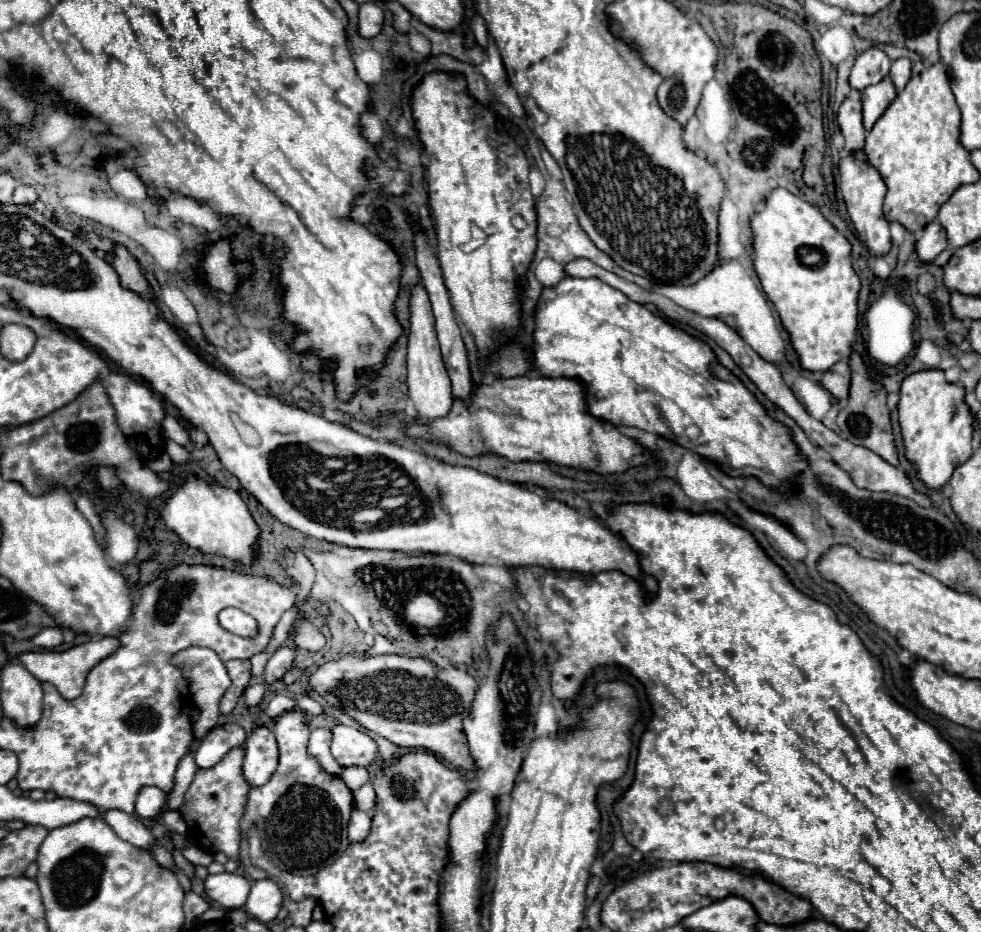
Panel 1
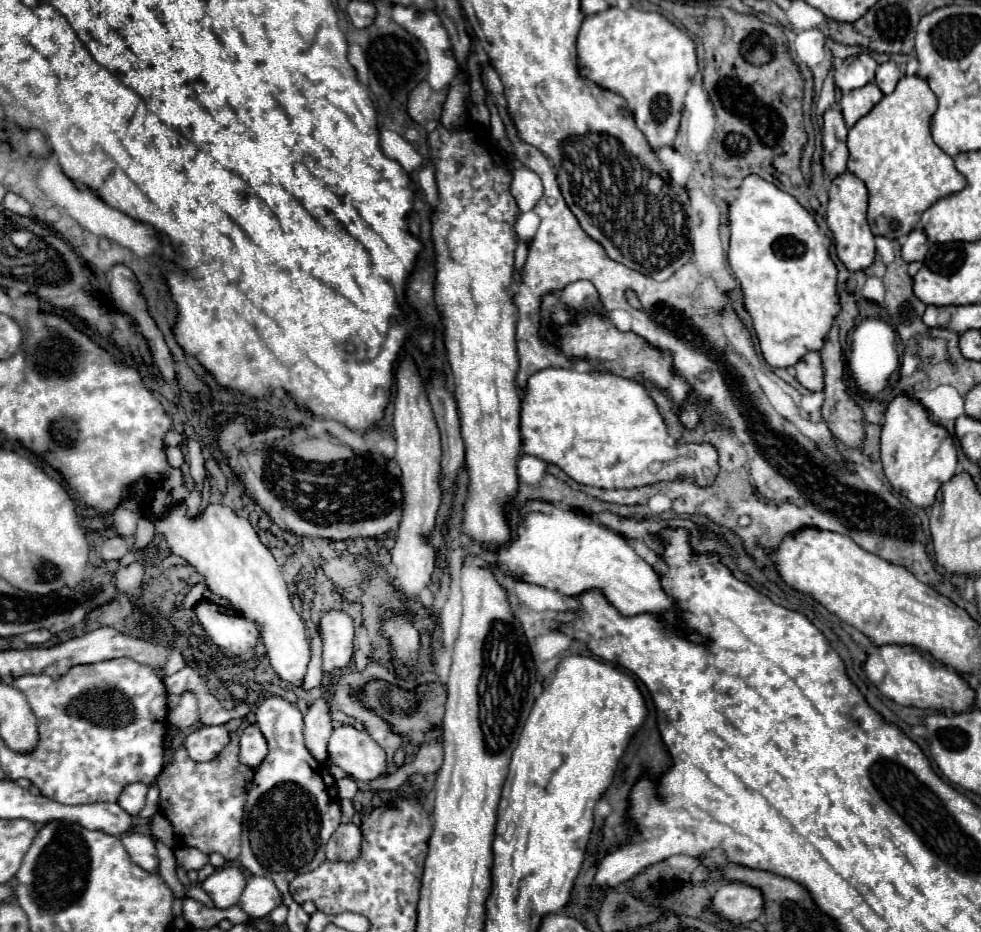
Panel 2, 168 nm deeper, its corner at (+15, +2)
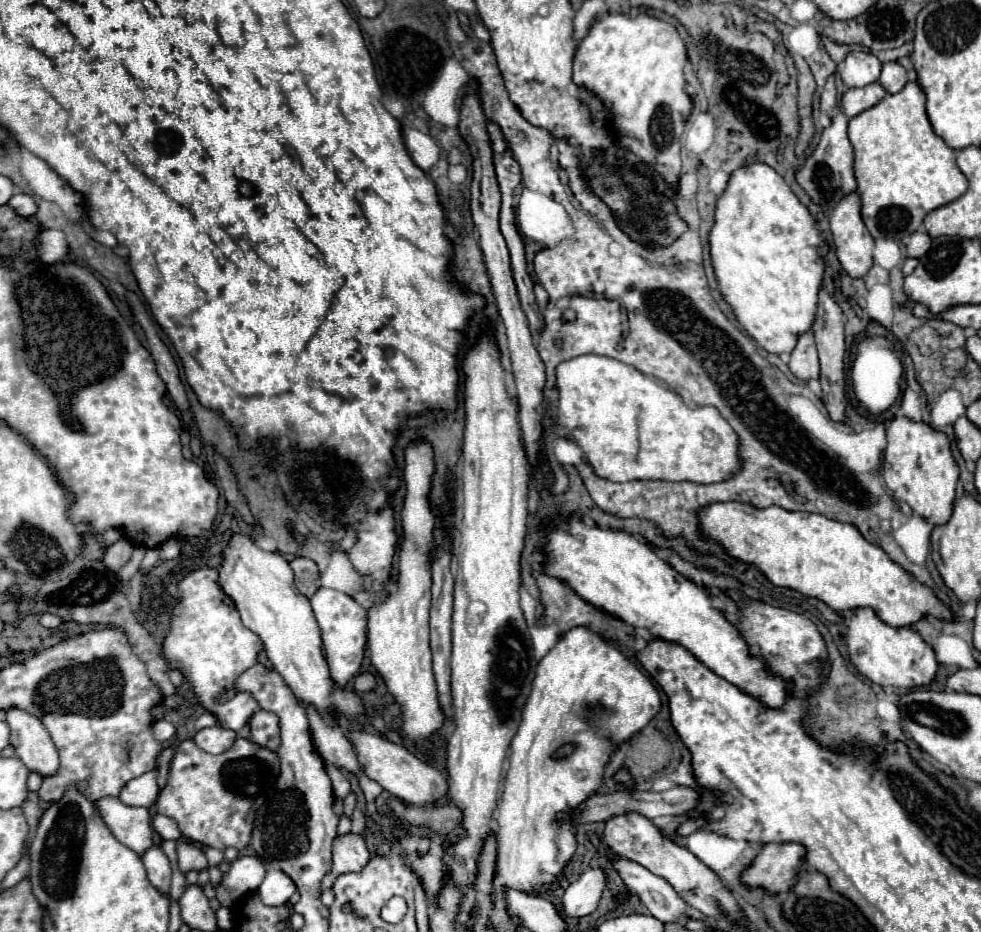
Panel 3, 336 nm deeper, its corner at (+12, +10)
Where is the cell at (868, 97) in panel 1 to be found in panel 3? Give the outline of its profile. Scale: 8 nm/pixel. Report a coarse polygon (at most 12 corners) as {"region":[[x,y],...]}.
{"region":[[879,82],[849,88],[841,98],[847,118],[885,98]]}

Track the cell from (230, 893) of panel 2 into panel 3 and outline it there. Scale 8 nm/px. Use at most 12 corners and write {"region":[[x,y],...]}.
{"region":[[257,856],[231,862],[217,886],[221,906],[259,888],[265,864]]}

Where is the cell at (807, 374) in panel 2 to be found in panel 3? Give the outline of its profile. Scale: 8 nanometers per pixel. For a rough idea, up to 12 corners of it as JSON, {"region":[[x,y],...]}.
{"region":[[811,332],[799,336],[789,370],[801,380],[819,378]]}

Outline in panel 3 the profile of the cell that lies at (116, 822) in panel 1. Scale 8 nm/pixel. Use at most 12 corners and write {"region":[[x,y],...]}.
{"region":[[161,848],[143,854],[147,880],[169,894],[171,866]]}

